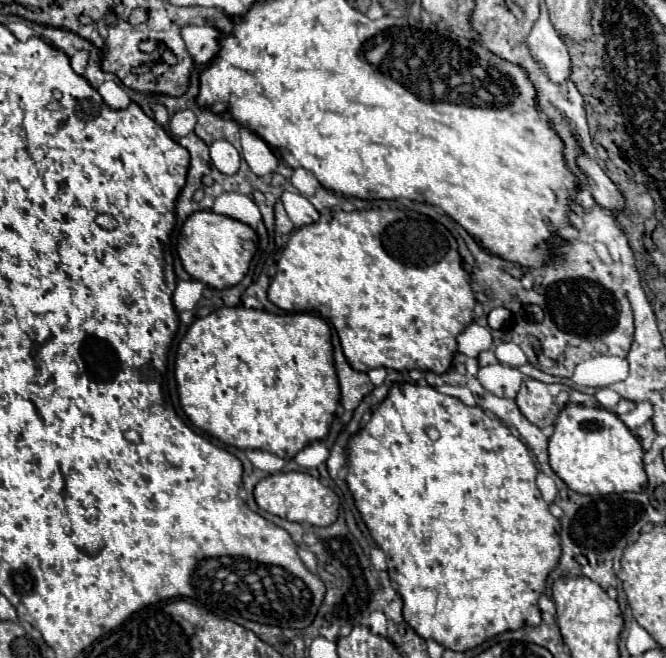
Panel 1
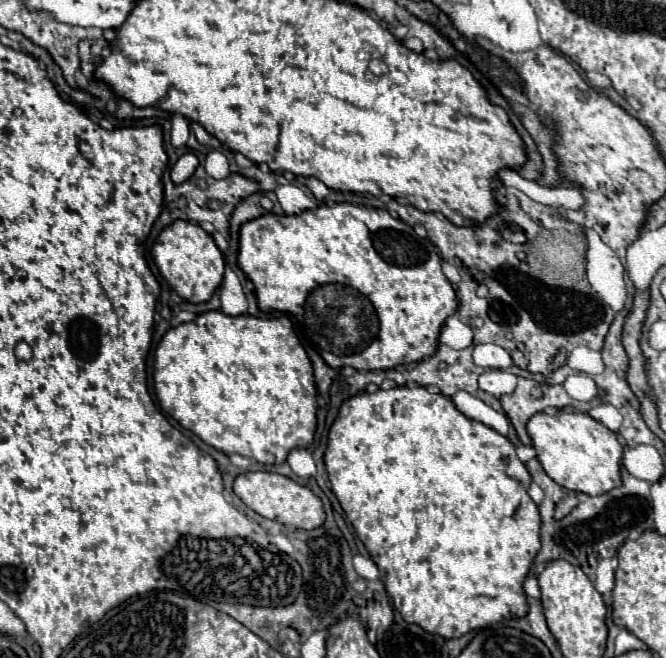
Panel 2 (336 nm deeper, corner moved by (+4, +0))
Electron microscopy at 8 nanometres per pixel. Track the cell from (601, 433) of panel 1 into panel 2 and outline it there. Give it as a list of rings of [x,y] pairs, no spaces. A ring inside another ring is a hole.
[[[558,410],[556,414],[538,412],[528,420],[526,428],[532,438],[532,446],[538,452],[538,460],[544,472],[556,484],[590,496],[604,494],[622,484],[620,466],[624,448],[618,436],[592,416],[584,412],[564,412],[564,410]]]

